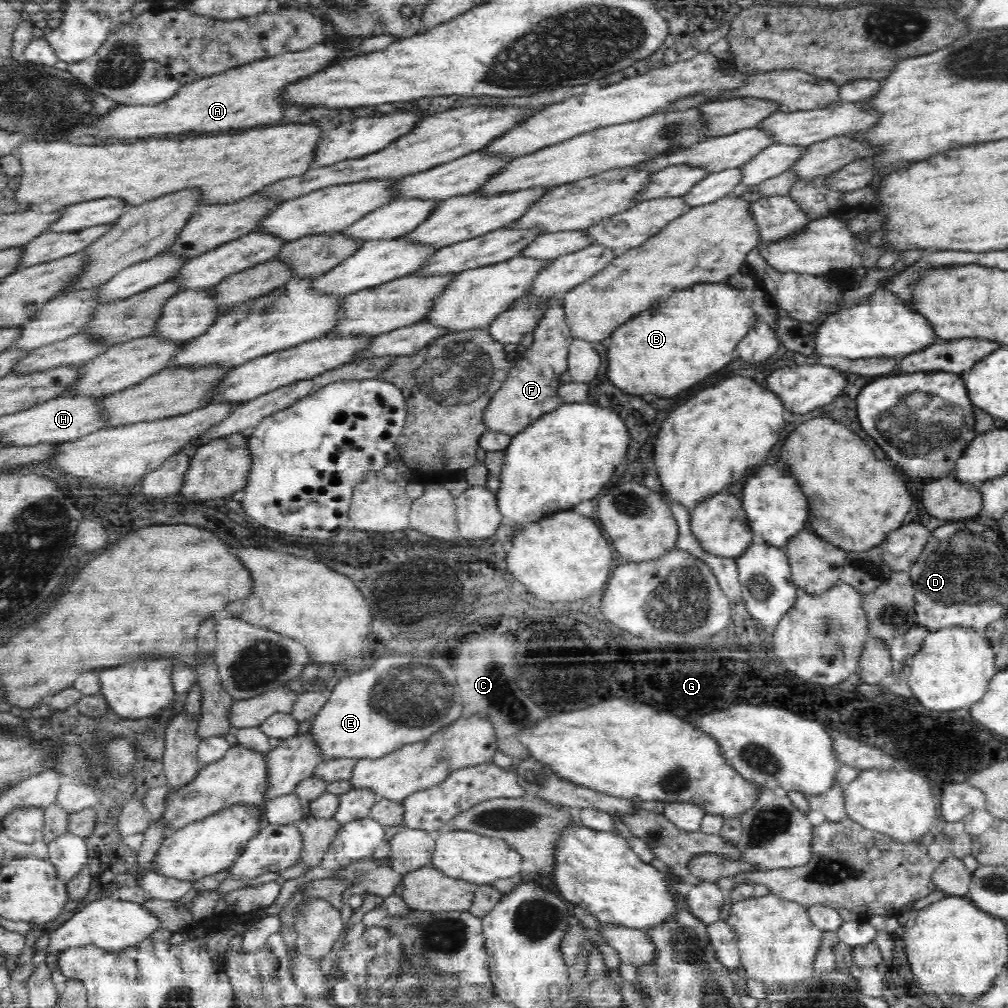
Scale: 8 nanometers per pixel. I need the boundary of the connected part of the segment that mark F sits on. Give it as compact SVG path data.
M550 308L548 316L544 316L533 333L532 344L524 349L520 361L512 366L510 376L496 392L492 405L487 409L484 422L488 429L515 435L541 414L556 410L564 404L558 398L556 389L560 386L559 376L567 370L568 346L573 340L562 308Z

